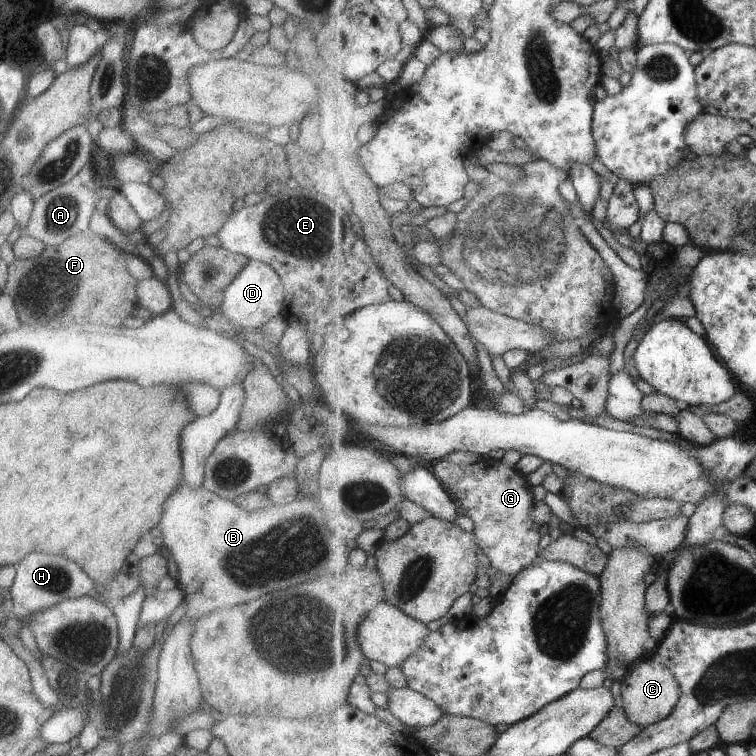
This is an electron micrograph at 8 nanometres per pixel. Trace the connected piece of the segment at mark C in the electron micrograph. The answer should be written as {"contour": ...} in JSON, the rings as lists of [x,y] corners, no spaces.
{"contour":[[[648,657],[626,670],[625,677],[621,680],[621,696],[629,720],[646,728],[667,718],[682,698],[682,685],[677,682],[677,676],[669,670],[669,666],[659,665]]]}

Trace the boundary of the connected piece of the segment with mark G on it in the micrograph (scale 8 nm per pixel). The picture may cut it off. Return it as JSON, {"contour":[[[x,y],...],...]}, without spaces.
{"contour":[[[486,456],[469,466],[449,462],[446,458],[439,459],[433,471],[461,504],[464,515],[472,521],[475,542],[486,555],[490,566],[499,573],[513,577],[534,564],[541,550],[541,526],[531,518],[536,501],[531,496],[531,484],[522,472],[503,464],[501,459]]]}

